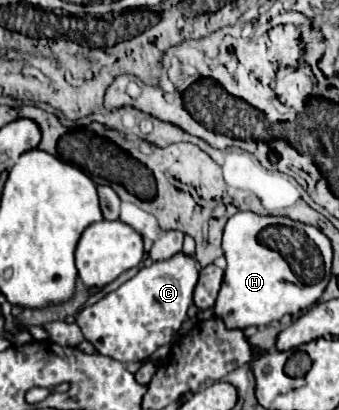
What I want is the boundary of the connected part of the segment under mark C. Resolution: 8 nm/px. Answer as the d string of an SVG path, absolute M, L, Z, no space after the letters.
M178 253L166 261L142 267L116 291L80 311L76 315L76 323L100 355L106 355L120 363L142 361L150 357L158 347L172 341L172 335L180 329L186 319L186 311L192 305L196 281L196 261L184 253Z

